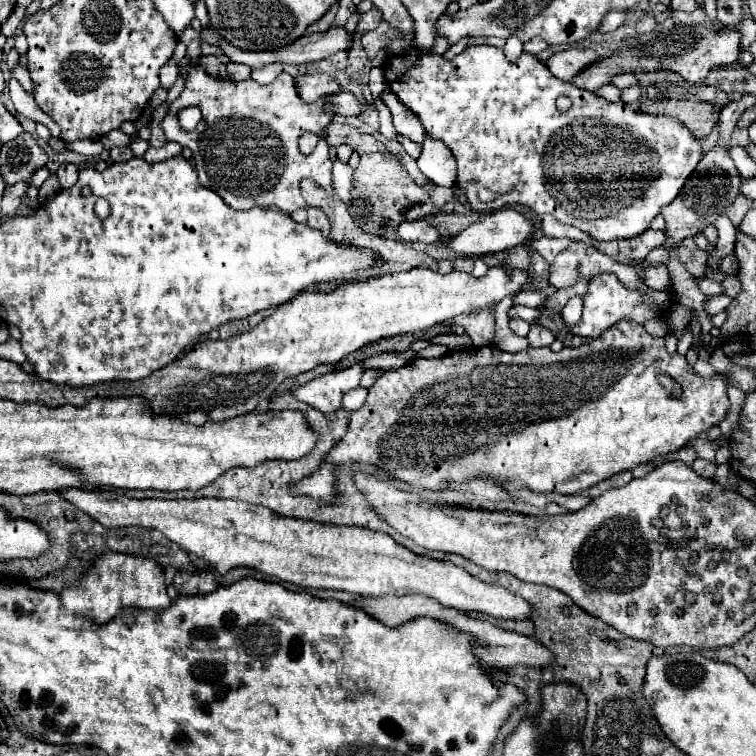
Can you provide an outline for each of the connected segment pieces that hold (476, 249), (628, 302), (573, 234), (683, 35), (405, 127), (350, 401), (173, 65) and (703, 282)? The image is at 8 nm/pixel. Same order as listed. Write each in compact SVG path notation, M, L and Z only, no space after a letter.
M502 209L502 211L490 211L490 213L480 215L480 219L476 223L472 223L468 229L464 229L462 233L458 233L452 239L450 247L452 247L452 251L464 253L464 255L488 255L488 253L508 251L518 245L524 247L532 239L534 239L534 223L518 211Z
M602 273L602 275L592 277L588 281L588 291L584 293L582 299L584 299L582 319L572 327L566 325L566 331L570 331L572 335L580 335L580 337L596 339L604 329L618 323L620 319L634 321L634 323L640 323L640 325L644 325L650 319L658 319L658 317L666 319L666 311L660 311L660 309L652 307L646 291L632 291L632 289L624 287L614 273Z
M544 215L544 223L542 223L542 229L546 235L552 235L552 237L568 237L572 241L584 241L590 245L590 235L576 229L576 227L570 227L570 225L562 225L554 215Z
M700 23L696 27L674 25L672 29L654 29L646 35L634 35L624 47L606 57L604 61L584 69L574 77L574 85L586 91L598 91L602 85L610 83L610 77L624 71L656 71L656 69L672 69L680 73L688 83L700 83L708 77L708 73L716 67L726 67L738 61L740 55L740 31L724 29L716 31L712 23Z
M384 91L380 95L382 103L388 107L388 111L392 113L392 123L396 127L396 131L416 143L422 143L426 133L424 133L424 127L420 123L420 119L404 105L398 101L398 97L392 93L392 91Z
M352 389L348 395L344 395L342 407L346 411L354 411L354 409L358 409L366 401L366 395L368 395L368 389Z
M170 59L170 61L160 69L160 85L162 85L164 89L168 89L168 87L172 87L172 83L176 81L176 77L178 77L178 63L176 63L174 59Z
M698 279L698 287L706 295L724 295L724 285L720 281L714 281L714 279Z

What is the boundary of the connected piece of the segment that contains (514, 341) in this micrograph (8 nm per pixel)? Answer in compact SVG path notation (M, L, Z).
M513 295L504 297L494 313L496 313L496 337L494 337L494 345L502 351L510 351L510 353L516 353L516 351L522 351L522 349L528 349L528 339L522 339L518 335L514 335L510 329L508 329L508 309L513 306Z

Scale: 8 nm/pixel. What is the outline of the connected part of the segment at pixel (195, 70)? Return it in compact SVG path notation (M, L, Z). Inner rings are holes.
M188 27L180 39L188 47L188 59L192 61L186 77L186 89L170 103L168 115L160 127L168 141L176 141L192 151L192 163L198 171L198 179L204 187L218 193L232 209L250 209L256 205L276 207L282 213L304 209L306 203L300 193L300 181L310 177L328 193L332 189L332 161L328 157L328 145L318 141L318 151L302 155L298 149L298 137L306 131L320 133L336 115L328 97L320 97L316 103L304 103L294 87L294 79L288 73L280 73L270 85L258 85L252 79L234 83L230 79L216 79L208 75L196 61L200 55L200 33ZM184 107L198 107L202 121L194 131L184 131L178 125L178 111Z

